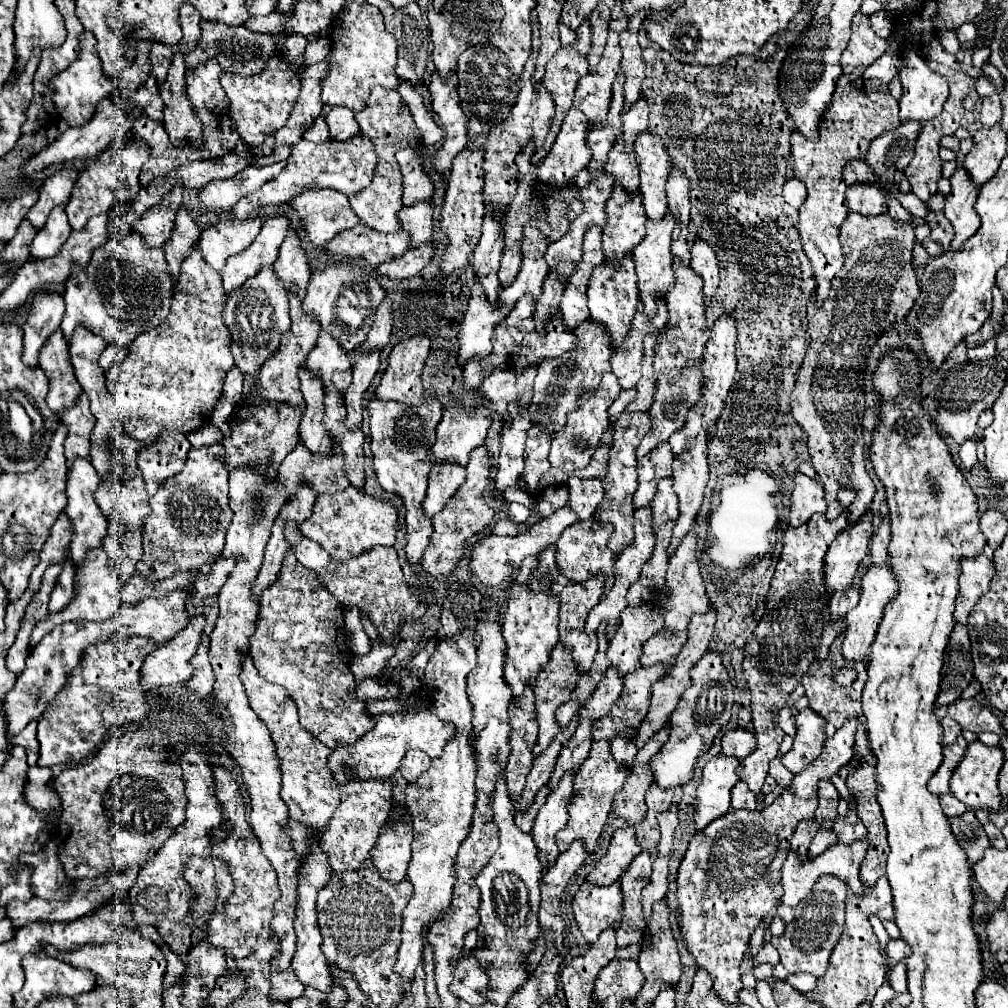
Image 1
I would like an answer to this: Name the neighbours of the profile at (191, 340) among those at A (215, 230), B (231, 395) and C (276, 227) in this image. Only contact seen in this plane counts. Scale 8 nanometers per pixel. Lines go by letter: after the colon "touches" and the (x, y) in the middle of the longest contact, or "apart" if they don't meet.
A: touches (205, 259)
B: touches (223, 379)
C: touches (222, 281)

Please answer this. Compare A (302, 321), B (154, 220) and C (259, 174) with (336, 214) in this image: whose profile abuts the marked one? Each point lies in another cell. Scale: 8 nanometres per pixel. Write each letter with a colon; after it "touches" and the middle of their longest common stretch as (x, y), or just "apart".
A: apart
B: apart
C: apart

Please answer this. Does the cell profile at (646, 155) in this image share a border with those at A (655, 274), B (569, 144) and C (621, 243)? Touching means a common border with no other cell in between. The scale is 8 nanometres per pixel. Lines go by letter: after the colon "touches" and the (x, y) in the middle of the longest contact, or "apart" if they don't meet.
A: touches (659, 220)
B: apart
C: touches (642, 202)

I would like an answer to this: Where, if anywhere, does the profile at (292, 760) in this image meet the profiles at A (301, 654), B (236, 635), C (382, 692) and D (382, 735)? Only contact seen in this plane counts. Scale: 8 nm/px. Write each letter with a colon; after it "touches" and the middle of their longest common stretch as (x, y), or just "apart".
A: touches (292, 700)
B: touches (269, 735)
C: apart
D: touches (331, 770)

